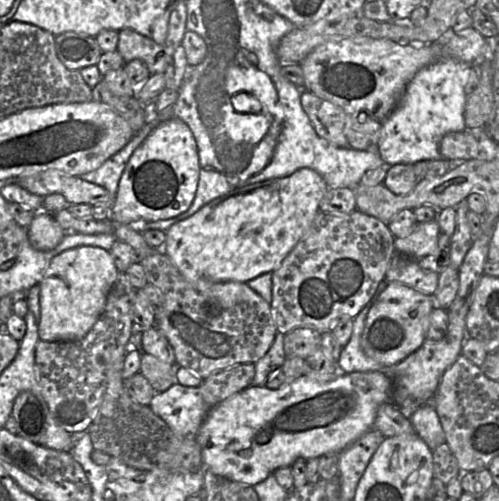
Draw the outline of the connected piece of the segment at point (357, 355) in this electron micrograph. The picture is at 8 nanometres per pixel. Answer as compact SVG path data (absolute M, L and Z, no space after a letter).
M384 279L381 281L372 299L354 318L353 330L348 343L342 348L338 359L338 369L341 373L382 371L387 374L391 367L384 367L367 356L361 347L361 336L365 328L365 321L369 310L376 303L382 291L388 286Z

